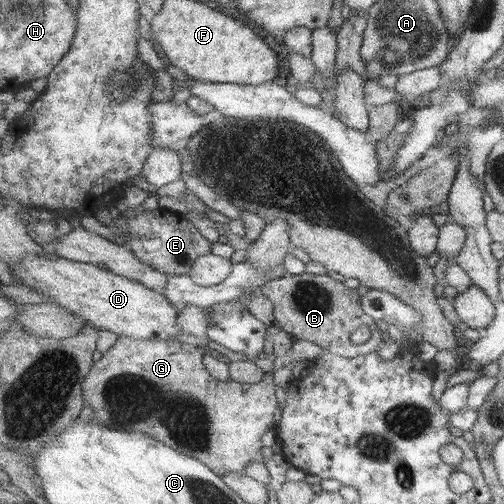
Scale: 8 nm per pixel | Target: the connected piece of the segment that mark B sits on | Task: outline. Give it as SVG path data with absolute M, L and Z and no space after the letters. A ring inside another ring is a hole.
M287 272L263 283L259 292L273 303L273 324L292 335L294 340L313 342L332 354L351 359L368 356L383 345L381 330L377 328L375 319L363 310L362 296L357 289L347 288L326 274ZM361 326L369 327L372 336L365 344L356 345L351 342L351 334Z

